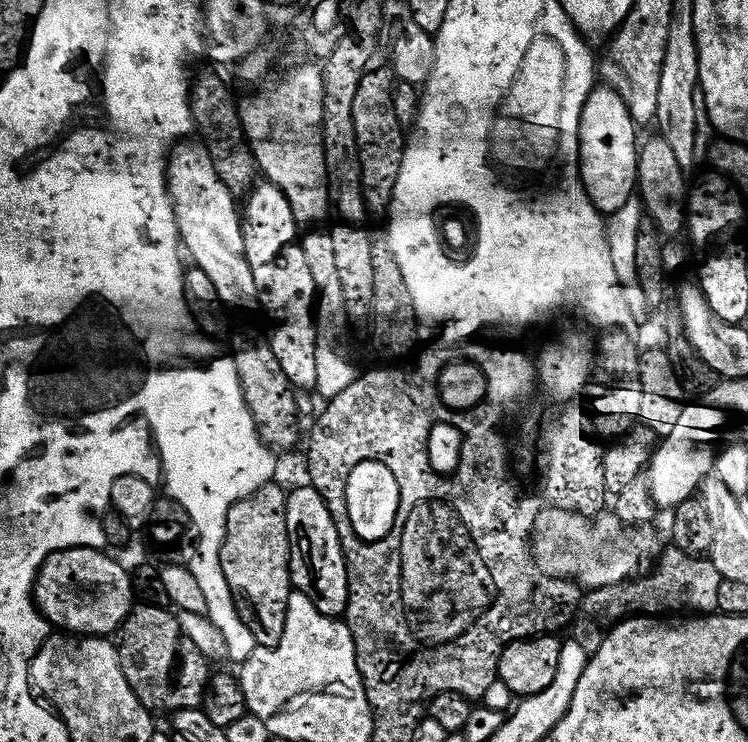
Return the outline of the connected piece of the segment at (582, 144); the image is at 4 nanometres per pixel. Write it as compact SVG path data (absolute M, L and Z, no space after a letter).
M607 86L593 87L582 106L578 122L580 181L590 202L601 214L611 214L622 207L637 191L636 158L638 126L626 110L620 95Z

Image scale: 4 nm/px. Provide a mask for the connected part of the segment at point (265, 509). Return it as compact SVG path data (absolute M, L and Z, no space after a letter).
M269 482L230 506L220 561L240 617L250 626L257 645L260 648L278 646L286 622L286 602L294 591L288 574L285 489Z

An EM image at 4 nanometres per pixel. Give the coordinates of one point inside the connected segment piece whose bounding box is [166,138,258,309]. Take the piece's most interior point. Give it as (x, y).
(210, 225)

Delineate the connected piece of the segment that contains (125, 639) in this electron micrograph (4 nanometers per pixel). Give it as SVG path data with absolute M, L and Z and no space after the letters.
M137 603L114 633L122 674L128 676L144 707L156 714L201 707L210 675L210 662L204 656L204 649L182 630L179 615L168 610L159 604Z

